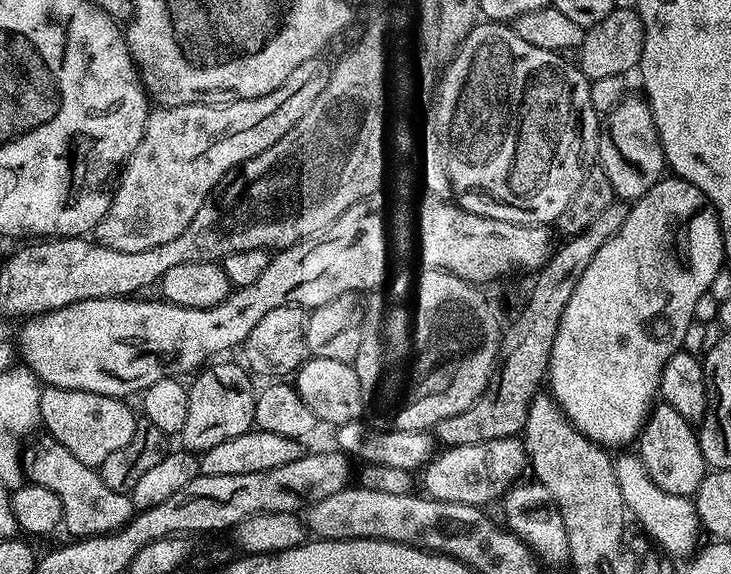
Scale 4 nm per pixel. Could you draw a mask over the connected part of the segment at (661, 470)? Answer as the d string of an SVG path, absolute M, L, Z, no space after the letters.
M657 403L638 437L639 444L638 455L644 463L644 471L658 487L666 490L666 494L695 497L709 471L709 466L702 454L697 429L689 420L682 418L682 414L674 410L674 406Z

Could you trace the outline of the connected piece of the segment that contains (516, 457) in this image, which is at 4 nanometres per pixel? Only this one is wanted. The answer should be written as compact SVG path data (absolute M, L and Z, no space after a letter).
M515 436L498 438L494 442L457 444L437 455L436 459L423 469L422 484L425 484L425 491L433 500L488 506L499 501L513 487L516 481L512 480L518 479L523 474L524 467L527 469L529 464L530 457L525 443L523 439Z

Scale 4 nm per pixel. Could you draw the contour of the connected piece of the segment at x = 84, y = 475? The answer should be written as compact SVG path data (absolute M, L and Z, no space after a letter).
M55 442L33 460L28 474L33 483L54 491L58 502L62 502L63 527L68 528L72 535L69 537L106 536L124 527L134 515L131 495L106 487L95 469L78 461L74 454Z

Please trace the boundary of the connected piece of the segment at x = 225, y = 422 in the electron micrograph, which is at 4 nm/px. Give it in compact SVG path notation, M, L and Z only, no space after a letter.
M239 363L215 364L205 367L195 377L197 380L188 384L186 424L178 440L193 454L210 450L210 446L218 446L218 442L226 442L226 438L238 438L238 434L246 434L253 427L257 393L257 389L252 388L253 377Z

